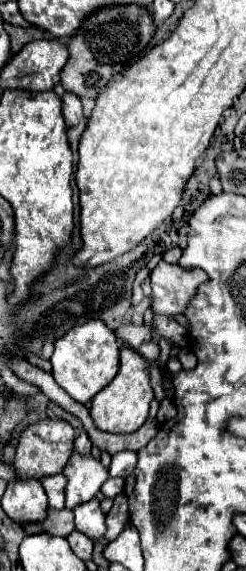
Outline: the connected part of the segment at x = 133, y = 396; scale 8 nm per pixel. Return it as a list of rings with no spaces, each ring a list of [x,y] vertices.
[[[131,346],[121,348],[121,368],[119,374],[113,378],[111,384],[107,384],[93,400],[91,400],[91,418],[95,420],[99,430],[113,432],[113,434],[129,434],[135,432],[137,428],[143,426],[149,414],[151,400],[155,398],[153,388],[151,388],[151,378],[149,378],[149,364],[147,360],[133,350]]]

